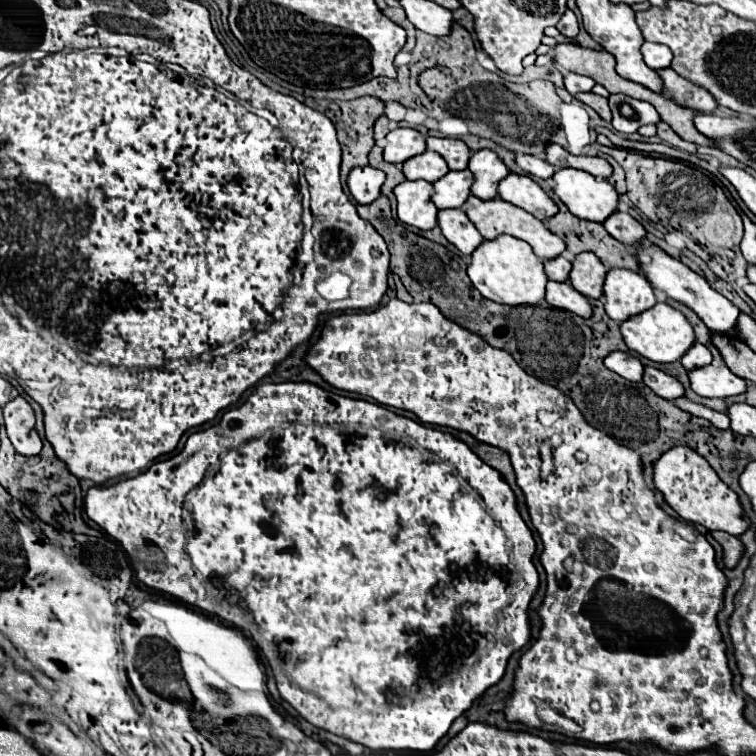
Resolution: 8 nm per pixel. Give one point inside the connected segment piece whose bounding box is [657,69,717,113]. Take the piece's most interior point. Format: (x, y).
(690, 95)

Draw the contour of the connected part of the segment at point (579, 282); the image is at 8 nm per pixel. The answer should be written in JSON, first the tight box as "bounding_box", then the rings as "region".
{"bounding_box":[569,253,607,299],"region":[[[581,253],[573,261],[569,283],[585,297],[599,299],[603,297],[605,275],[607,275],[607,267],[593,253]]]}

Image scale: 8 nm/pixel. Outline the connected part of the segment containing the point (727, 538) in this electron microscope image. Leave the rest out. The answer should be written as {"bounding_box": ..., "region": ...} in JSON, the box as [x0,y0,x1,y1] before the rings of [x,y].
{"bounding_box":[713,531,745,569],"region":[[[715,531],[713,537],[723,545],[725,565],[727,565],[729,569],[737,567],[739,559],[741,559],[743,553],[745,553],[745,545],[741,543],[741,539],[739,539],[739,537],[733,537],[733,535],[729,535],[729,533],[721,533],[721,531]]]}

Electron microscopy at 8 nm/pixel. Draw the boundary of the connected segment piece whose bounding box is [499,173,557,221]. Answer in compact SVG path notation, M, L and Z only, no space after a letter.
M509 173L505 179L501 179L499 197L503 201L531 213L539 221L545 221L557 213L555 201L527 175Z

